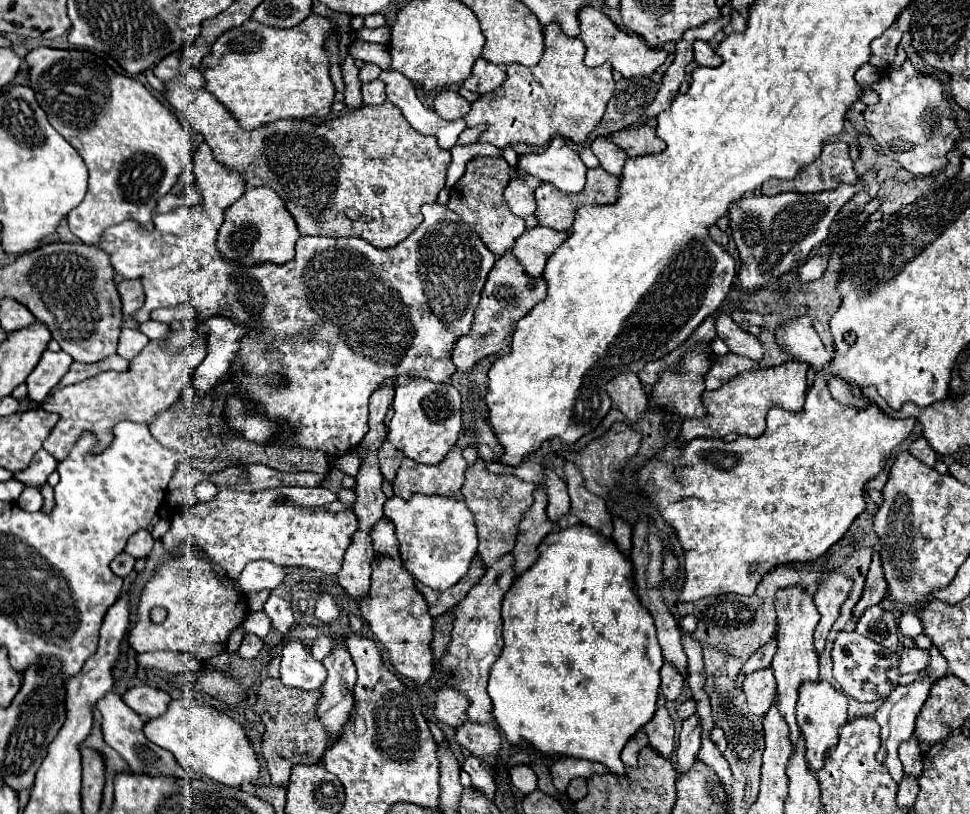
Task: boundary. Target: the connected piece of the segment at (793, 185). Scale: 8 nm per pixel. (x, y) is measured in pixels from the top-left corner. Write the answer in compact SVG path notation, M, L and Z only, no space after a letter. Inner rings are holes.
M831 139L823 145L821 157L817 161L805 165L795 179L769 179L761 185L765 195L779 195L785 191L799 193L815 193L815 191L831 191L841 183L855 183L859 179L853 169L853 161L849 157L849 145L841 139Z

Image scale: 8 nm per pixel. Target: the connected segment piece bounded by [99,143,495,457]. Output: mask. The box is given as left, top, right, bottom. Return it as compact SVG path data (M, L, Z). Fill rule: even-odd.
M201 143L197 153L195 153L195 159L193 159L193 167L195 167L195 177L197 177L197 189L203 197L203 203L201 205L195 205L191 209L173 209L171 213L167 215L155 215L153 217L153 223L155 223L155 229L153 231L145 231L141 229L135 221L125 221L121 225L115 225L111 227L109 231L105 231L99 247L111 257L111 265L115 267L117 273L121 273L125 279L127 277L137 277L141 279L143 283L143 289L145 289L145 305L133 315L133 319L137 323L145 323L149 319L149 313L153 309L159 309L159 307L177 307L181 303L191 303L191 307L195 309L197 313L197 323L201 325L203 329L203 319L207 317L213 317L213 315L225 315L229 317L231 321L247 327L247 335L245 339L241 341L241 351L233 363L233 369L243 369L241 377L237 377L239 381L239 395L237 397L229 397L227 399L227 409L225 409L225 419L229 421L229 425L233 425L233 429L237 429L245 439L249 441L255 441L255 443L263 443L263 441L273 441L277 437L277 425L281 423L287 423L293 427L293 433L289 435L287 445L303 445L307 449L323 449L325 453L329 455L343 455L347 451L351 451L353 447L357 447L361 443L361 437L367 433L367 417L369 417L369 397L375 389L383 387L383 383L387 379L395 379L395 377L401 377L401 375L407 375L407 377L421 377L421 379L429 379L433 383L447 383L453 373L455 373L455 365L451 361L451 351L453 351L453 345L457 343L459 337L467 335L469 329L471 329L471 323L473 323L473 313L477 309L477 303L479 303L479 297L481 297L481 289L487 281L487 273L491 271L493 263L495 263L495 255L487 249L487 245L481 241L481 237L477 235L477 231L467 225L465 221L461 221L461 217L457 213L453 213L447 205L439 205L439 203L425 203L423 205L423 223L407 237L403 239L397 247L389 247L389 249L377 249L373 247L371 243L363 241L363 239L357 239L357 237L341 237L341 239L333 239L333 237L299 237L297 241L297 255L293 261L285 263L285 265L257 265L257 267L239 267L239 265L231 265L229 261L225 261L217 247L215 247L215 241L217 241L217 233L219 233L219 227L223 223L223 215L225 215L225 209L229 205L233 205L245 191L245 181L241 181L241 175L235 173L235 171L227 171L223 165L219 165L215 159L213 159L213 153L209 149L207 143ZM253 399L253 403L257 407L261 407L265 413L261 417L261 413L251 413L249 405Z

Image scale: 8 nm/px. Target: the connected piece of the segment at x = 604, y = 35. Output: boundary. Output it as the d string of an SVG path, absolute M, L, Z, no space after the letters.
M585 7L581 9L581 35L579 39L585 43L587 53L585 53L585 65L587 67L599 67L603 63L611 63L615 71L619 71L625 79L631 77L651 77L667 59L665 49L651 49L639 35L629 35L623 33L605 13Z

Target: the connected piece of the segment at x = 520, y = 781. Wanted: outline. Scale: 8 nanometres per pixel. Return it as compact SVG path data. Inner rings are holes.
M515 765L508 770L509 777L511 777L511 783L521 791L521 793L531 793L537 789L537 775L535 771L527 765Z

